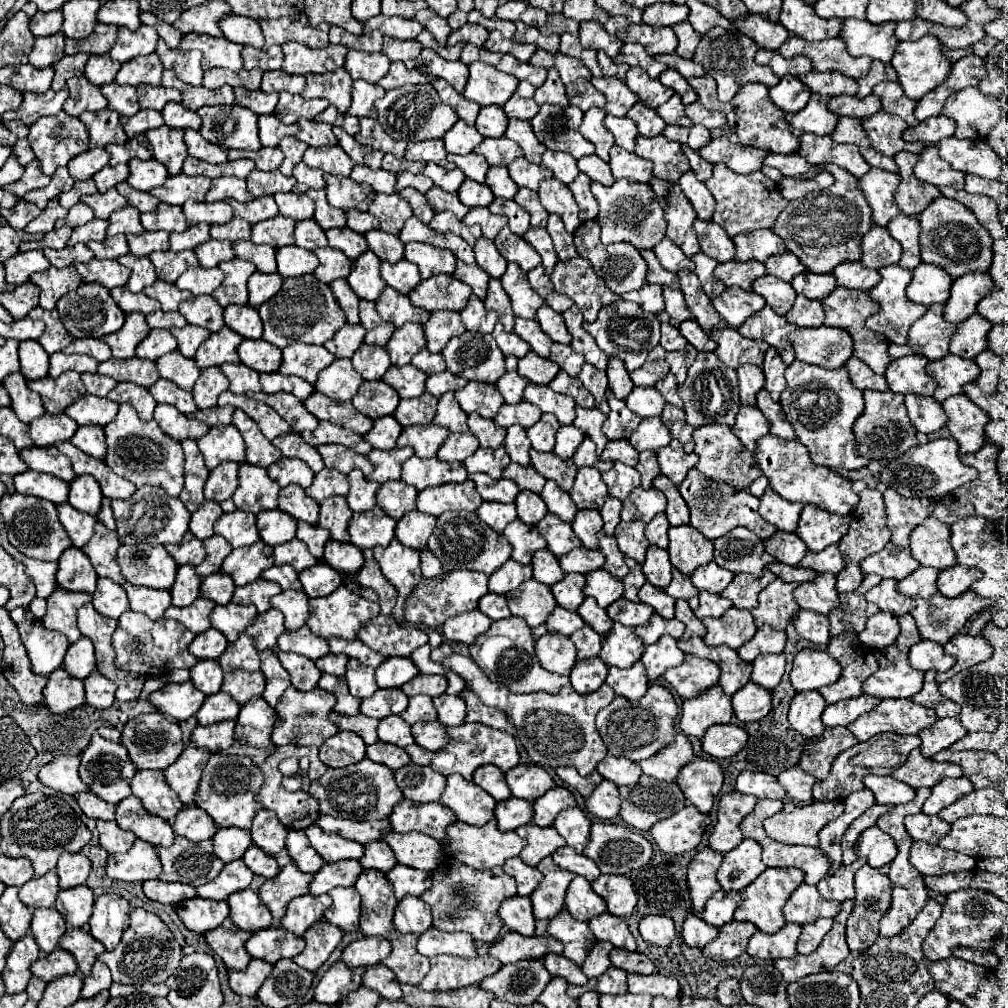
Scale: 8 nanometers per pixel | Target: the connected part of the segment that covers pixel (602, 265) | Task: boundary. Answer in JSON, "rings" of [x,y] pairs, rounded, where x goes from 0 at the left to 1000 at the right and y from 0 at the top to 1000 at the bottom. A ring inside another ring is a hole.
{"rings":[[[579,219],[571,231],[569,231],[569,243],[573,247],[573,251],[583,257],[587,261],[587,265],[591,267],[591,271],[599,277],[601,285],[611,289],[613,293],[621,291],[621,289],[629,289],[635,287],[641,279],[641,261],[637,257],[637,253],[633,251],[631,245],[627,245],[625,241],[611,241],[611,243],[597,243],[595,239],[595,223],[593,219]]]}

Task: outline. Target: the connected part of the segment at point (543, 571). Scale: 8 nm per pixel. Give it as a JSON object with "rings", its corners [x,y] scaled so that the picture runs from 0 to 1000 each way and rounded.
{"rings":[[[544,545],[530,549],[528,564],[530,564],[528,574],[532,574],[534,578],[540,578],[540,580],[550,580],[550,578],[558,576],[562,570],[554,559],[554,553],[550,553]]]}

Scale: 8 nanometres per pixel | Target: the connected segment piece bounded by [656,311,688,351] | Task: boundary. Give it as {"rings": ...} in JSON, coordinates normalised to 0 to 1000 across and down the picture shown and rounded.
{"rings":[[[657,309],[657,311],[653,311],[651,314],[653,314],[655,322],[657,322],[657,336],[655,336],[655,342],[657,342],[661,348],[673,348],[673,346],[677,346],[683,338],[679,336],[679,332],[677,332],[671,324],[665,322],[663,313]]]}

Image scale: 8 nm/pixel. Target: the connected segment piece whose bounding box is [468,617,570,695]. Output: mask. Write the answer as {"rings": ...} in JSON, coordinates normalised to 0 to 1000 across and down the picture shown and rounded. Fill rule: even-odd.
{"rings":[[[502,612],[500,616],[490,616],[486,624],[476,630],[466,642],[468,654],[476,660],[476,664],[484,670],[486,676],[500,680],[508,688],[530,688],[530,686],[542,686],[542,688],[556,688],[558,682],[565,680],[565,674],[560,670],[552,670],[548,666],[542,666],[532,648],[530,648],[530,632],[526,622],[516,612]]]}

